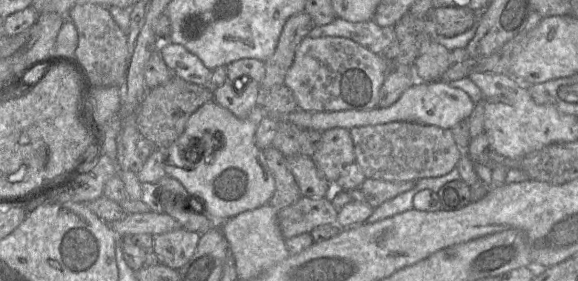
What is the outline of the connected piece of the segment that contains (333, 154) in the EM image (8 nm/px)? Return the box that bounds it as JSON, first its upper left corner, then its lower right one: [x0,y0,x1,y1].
[312,127,355,186]

